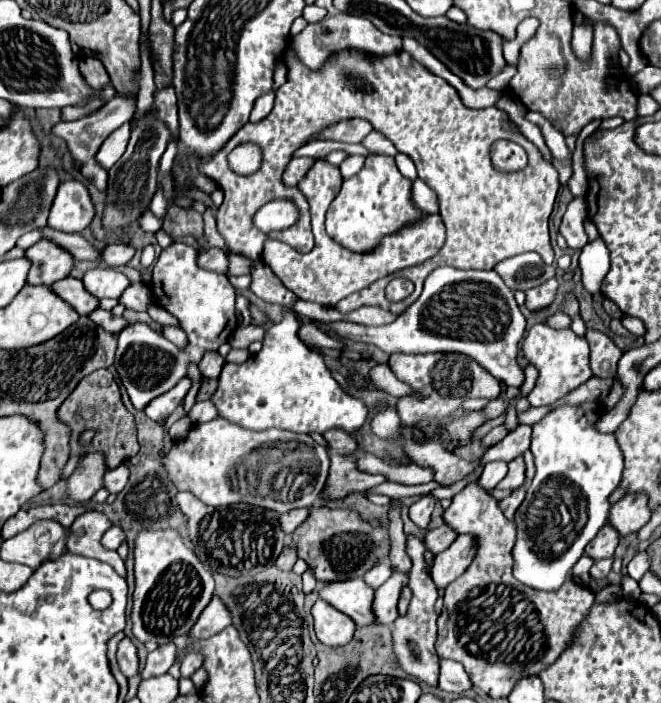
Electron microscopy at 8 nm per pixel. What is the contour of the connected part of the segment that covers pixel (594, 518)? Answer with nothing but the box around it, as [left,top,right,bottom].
[514,402,624,590]

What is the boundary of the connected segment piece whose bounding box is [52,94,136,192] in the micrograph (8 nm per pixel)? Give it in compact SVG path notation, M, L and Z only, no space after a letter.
M132 94L132 96L114 96L112 100L108 100L98 112L94 112L94 114L90 114L88 118L82 118L82 120L76 120L76 122L60 122L60 124L56 124L54 126L54 134L56 136L60 136L60 138L64 138L66 140L66 144L68 144L68 150L72 152L72 156L76 158L76 160L80 160L80 164L82 164L82 176L84 178L88 178L88 180L92 180L94 182L94 186L100 190L100 192L106 192L106 186L108 186L108 172L96 162L96 152L98 152L98 148L100 148L100 144L116 130L116 128L120 128L124 122L130 122L132 118L134 118L134 112L136 112L136 98L134 98L136 94Z

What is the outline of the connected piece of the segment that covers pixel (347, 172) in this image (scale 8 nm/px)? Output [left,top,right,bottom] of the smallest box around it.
[340,156,364,178]

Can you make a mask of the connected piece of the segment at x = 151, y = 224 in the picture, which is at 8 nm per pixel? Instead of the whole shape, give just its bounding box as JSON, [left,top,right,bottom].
[138,208,162,232]

